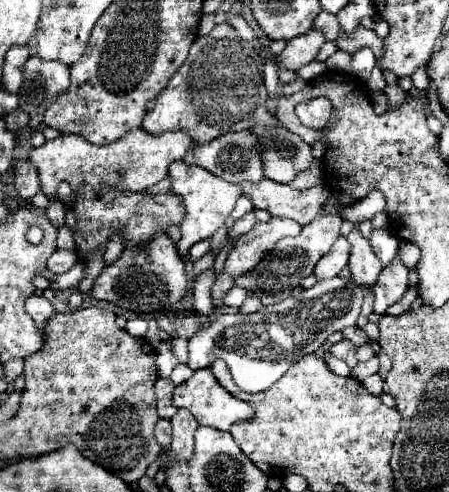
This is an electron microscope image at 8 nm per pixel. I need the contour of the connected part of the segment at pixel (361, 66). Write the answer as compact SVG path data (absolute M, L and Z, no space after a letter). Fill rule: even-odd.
M361 48L361 50L357 50L357 52L351 56L351 66L353 66L351 74L353 74L357 80L363 80L363 82L365 82L365 80L369 80L375 62L377 62L377 60L375 60L371 48Z

